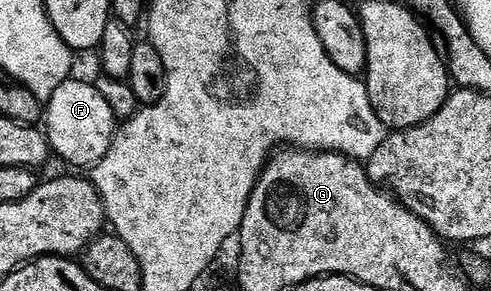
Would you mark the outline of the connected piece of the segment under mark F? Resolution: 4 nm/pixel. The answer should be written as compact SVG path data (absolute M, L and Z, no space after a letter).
M70 78L55 90L43 112L43 128L49 138L50 149L69 164L88 170L105 159L117 135L119 121L113 116L107 98L96 89L93 82Z

